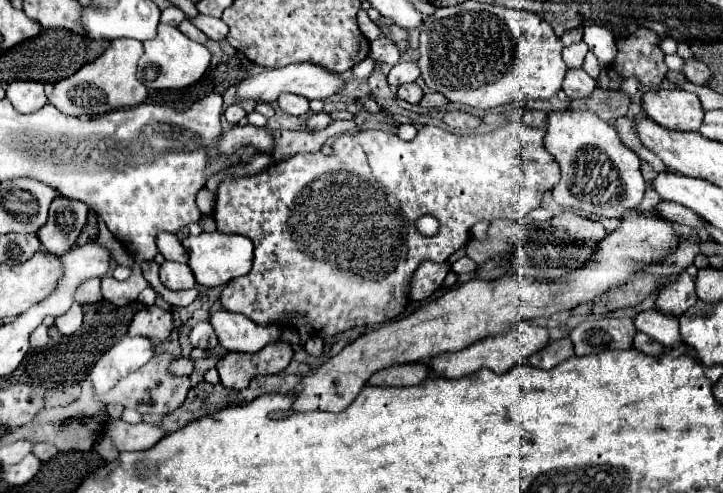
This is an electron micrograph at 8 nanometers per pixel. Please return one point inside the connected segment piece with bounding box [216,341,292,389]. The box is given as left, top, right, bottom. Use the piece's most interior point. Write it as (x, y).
(236, 369)

